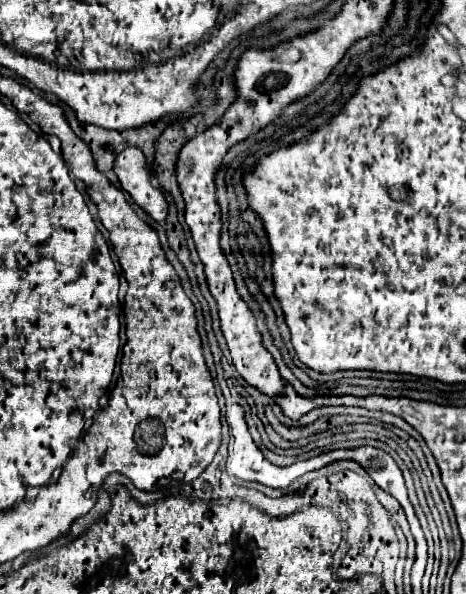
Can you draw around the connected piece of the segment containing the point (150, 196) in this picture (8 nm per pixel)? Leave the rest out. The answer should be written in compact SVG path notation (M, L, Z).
M124 148L114 164L114 172L122 188L142 206L156 222L164 222L168 216L168 202L164 194L152 186L146 156L140 148Z

